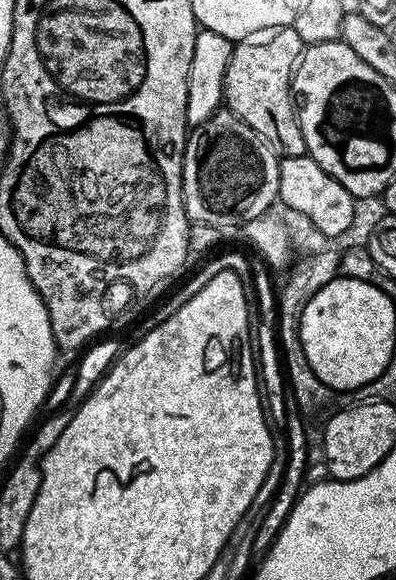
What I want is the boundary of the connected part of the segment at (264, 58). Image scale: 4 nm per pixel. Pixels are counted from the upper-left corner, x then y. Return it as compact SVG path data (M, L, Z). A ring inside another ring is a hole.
M292 26L278 28L272 33L270 40L258 39L256 42L241 42L234 47L227 74L225 75L225 99L228 111L234 112L259 138L263 138L277 153L278 157L306 155L303 142L303 130L297 121L297 108L295 107L295 93L293 90L293 70L301 61L303 43L299 34Z

